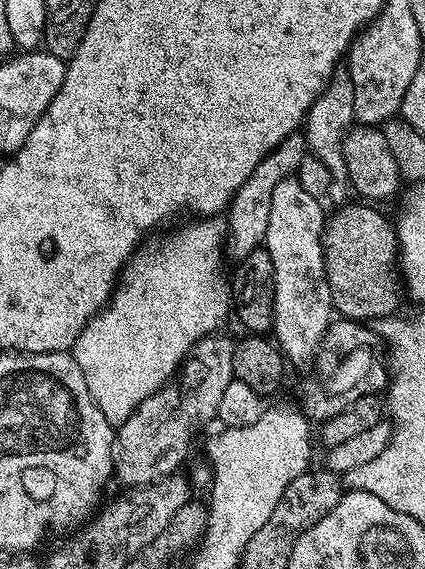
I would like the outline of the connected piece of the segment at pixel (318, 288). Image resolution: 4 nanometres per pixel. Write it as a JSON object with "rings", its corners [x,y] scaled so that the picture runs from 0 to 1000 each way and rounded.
{"rings":[[[694,313],[654,320],[645,348],[635,348],[635,390],[626,395],[619,425],[645,467],[635,583],[680,634],[732,634],[762,582],[786,561],[781,518],[762,480],[767,371],[753,357],[748,346],[725,339],[711,320]]]}

